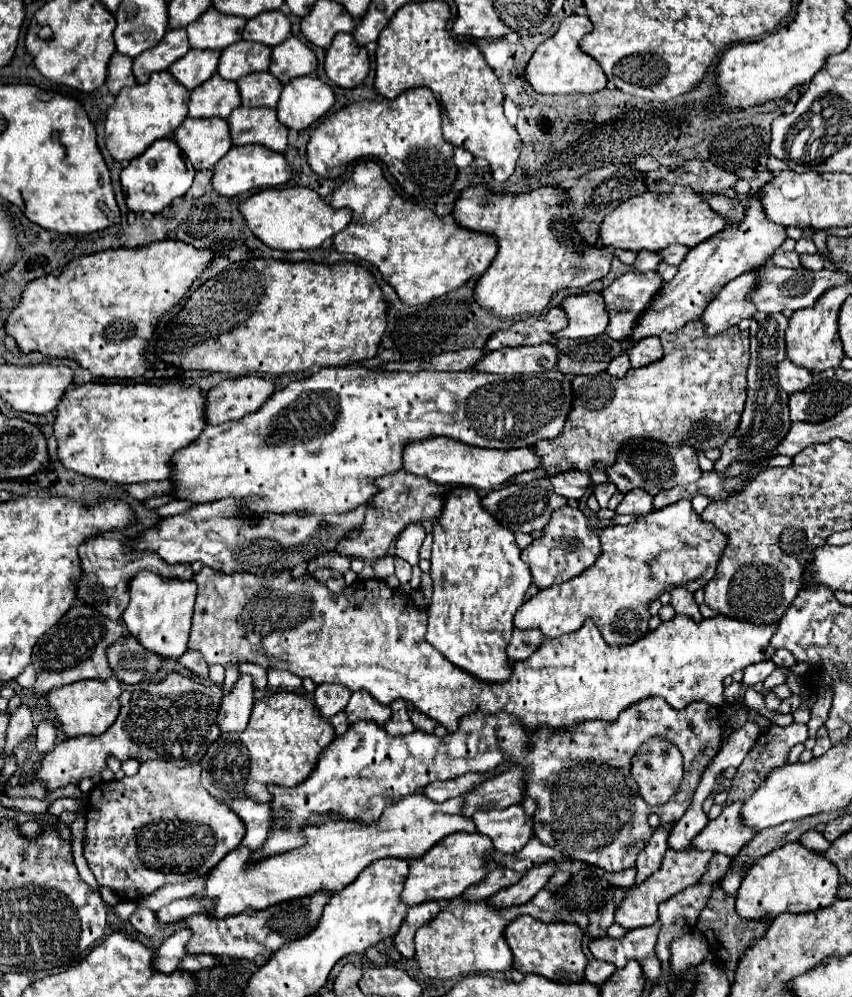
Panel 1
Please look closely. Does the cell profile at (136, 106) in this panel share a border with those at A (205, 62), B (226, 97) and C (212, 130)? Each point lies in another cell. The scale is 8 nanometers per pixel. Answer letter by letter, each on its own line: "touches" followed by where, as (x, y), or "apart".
A: touches (178, 80)
B: touches (188, 103)
C: touches (179, 126)

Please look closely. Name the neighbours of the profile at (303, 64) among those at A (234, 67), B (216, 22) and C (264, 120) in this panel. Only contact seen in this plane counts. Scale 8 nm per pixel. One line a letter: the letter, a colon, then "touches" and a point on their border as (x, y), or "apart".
A: touches (270, 58)
B: apart
C: apart

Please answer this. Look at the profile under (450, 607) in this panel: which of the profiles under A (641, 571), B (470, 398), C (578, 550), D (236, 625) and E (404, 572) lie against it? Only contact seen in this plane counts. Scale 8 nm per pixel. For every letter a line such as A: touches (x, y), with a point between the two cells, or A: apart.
A: touches (514, 614)
B: touches (469, 487)
C: touches (526, 564)
D: touches (458, 666)
E: apart

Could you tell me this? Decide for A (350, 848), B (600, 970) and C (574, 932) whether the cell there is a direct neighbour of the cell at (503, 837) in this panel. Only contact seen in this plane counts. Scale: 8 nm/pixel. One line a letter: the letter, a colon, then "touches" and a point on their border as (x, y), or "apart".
A: touches (474, 823)
B: apart
C: apart

